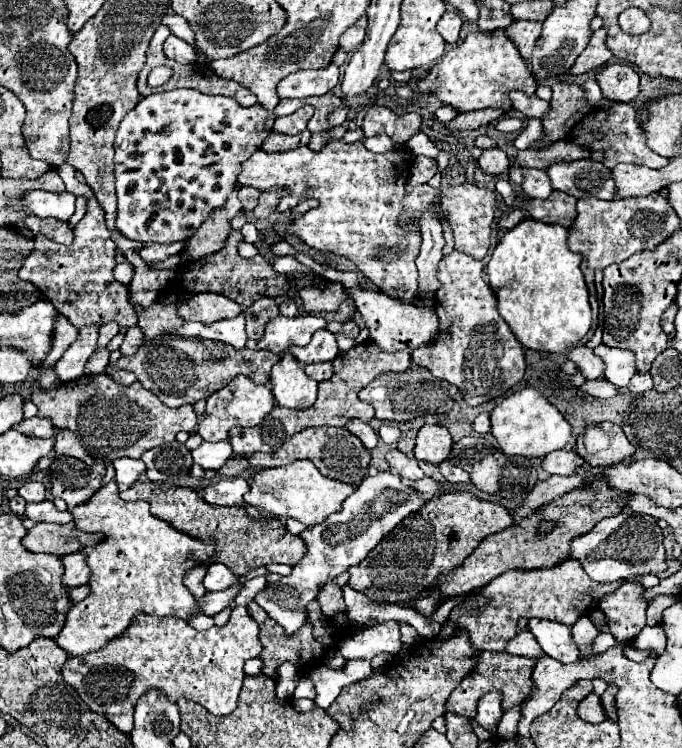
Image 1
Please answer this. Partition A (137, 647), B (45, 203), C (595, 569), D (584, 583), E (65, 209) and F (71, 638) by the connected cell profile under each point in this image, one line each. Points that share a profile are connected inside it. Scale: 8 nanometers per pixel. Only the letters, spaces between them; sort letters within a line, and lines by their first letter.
A
B E
C
D
F

